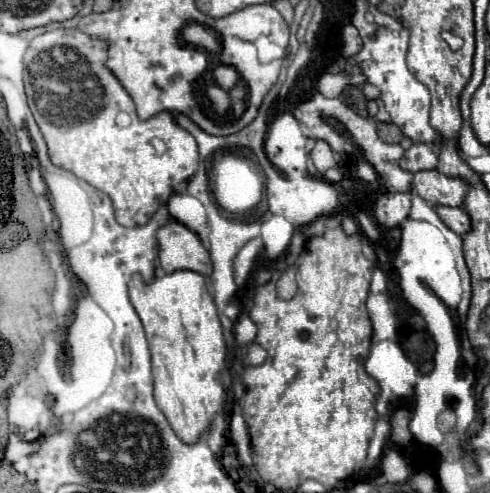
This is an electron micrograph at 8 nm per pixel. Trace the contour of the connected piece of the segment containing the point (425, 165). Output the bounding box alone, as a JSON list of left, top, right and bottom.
[400,142,438,172]

